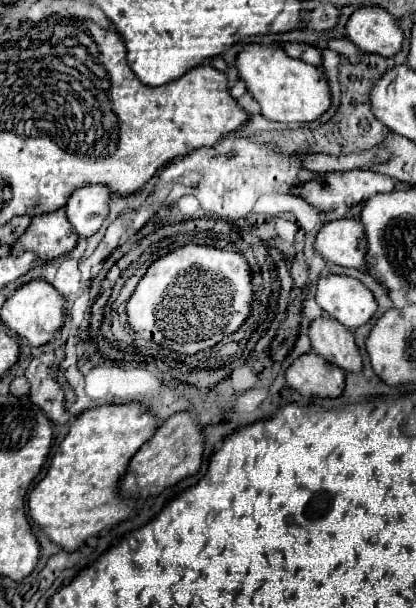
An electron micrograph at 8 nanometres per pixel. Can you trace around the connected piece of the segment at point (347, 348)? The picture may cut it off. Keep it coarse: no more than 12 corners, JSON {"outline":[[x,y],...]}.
{"outline":[[334,318],[308,328],[312,350],[342,368],[360,372],[354,336]]}

